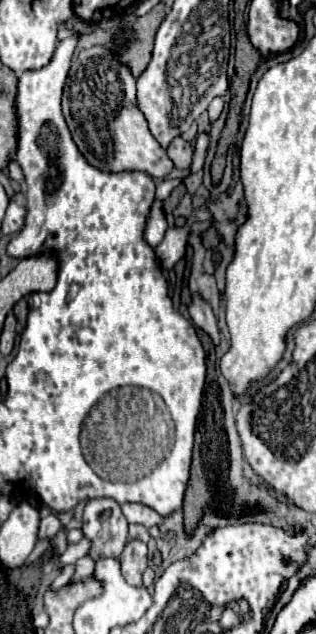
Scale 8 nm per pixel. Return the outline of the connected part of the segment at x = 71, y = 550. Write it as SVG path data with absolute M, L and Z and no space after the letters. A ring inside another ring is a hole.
M83 536L79 542L67 546L67 552L61 556L61 562L63 564L75 564L79 558L83 558L87 554L89 554L89 538Z

